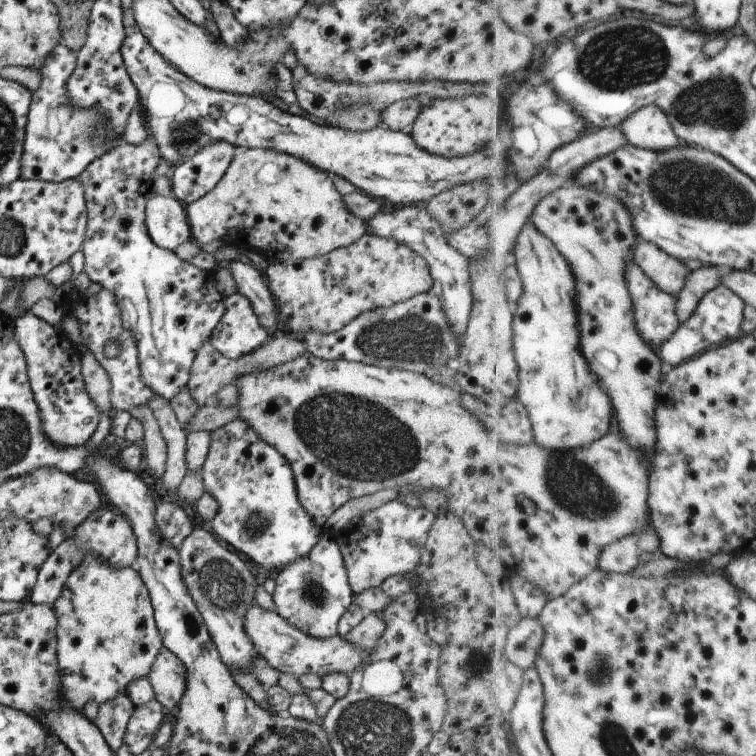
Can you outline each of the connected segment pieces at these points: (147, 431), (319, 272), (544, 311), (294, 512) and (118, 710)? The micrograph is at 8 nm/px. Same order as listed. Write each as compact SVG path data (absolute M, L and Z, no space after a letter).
M147 404L136 406L136 408L132 408L129 412L143 426L143 438L140 444L148 468L156 476L162 476L162 472L166 470L167 452L166 441L162 434L160 434L158 420L156 420L156 417L152 414L152 409Z
M368 233L350 246L337 248L320 258L270 262L264 276L278 308L278 331L291 333L296 338L303 338L308 332L334 334L360 314L394 306L413 296L428 293L434 286L430 268L422 256L394 239Z
M532 220L526 224L522 234L520 234L520 240L516 248L516 260L515 263L524 278L524 296L515 305L515 317L514 317L514 346L516 350L516 356L518 362L520 362L520 378L522 384L520 384L519 399L526 405L526 408L530 411L530 416L535 430L535 443L548 448L548 450L576 450L583 449L584 446L592 446L596 440L604 438L612 428L612 418L614 418L614 404L612 404L612 398L602 390L602 384L600 384L600 378L598 374L590 368L590 362L586 360L584 356L584 350L582 350L582 332L580 332L580 318L578 318L578 310L576 310L576 284L578 279L575 277L575 269L572 266L570 259L556 246L556 242L552 238L548 238L548 235L544 234L542 230Z
M234 419L210 432L212 442L202 465L201 477L204 490L216 500L218 512L212 519L212 530L218 538L228 542L238 552L244 552L254 565L266 569L284 569L298 558L304 558L320 540L322 529L306 514L298 494L292 467L275 446L264 442L251 426Z
M120 692L108 702L102 702L99 705L98 716L94 724L114 754L117 754L124 744L125 730L134 708L127 692Z

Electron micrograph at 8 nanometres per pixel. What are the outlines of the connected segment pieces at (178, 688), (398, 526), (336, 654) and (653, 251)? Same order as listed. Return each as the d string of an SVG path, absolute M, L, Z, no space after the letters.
M163 647L147 676L154 696L164 708L178 706L186 688L186 669L183 662Z
M394 499L378 510L355 515L340 529L340 536L336 541L353 592L360 594L368 588L380 587L387 578L413 572L416 567L421 566L423 546L427 542L435 515L424 507L408 508Z
M257 603L252 604L244 614L244 630L259 657L264 658L274 670L293 674L296 678L302 674L316 674L322 677L332 672L346 672L350 676L370 656L369 652L356 648L340 635L324 640L312 638L288 624L276 611L266 610Z
M640 240L640 246L636 246L636 262L656 282L658 288L676 296L682 294L688 276L694 272L686 266L684 260L646 240Z

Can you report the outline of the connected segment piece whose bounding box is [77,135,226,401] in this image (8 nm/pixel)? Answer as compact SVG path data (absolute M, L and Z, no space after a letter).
M148 135L148 138L144 142L140 142L140 146L132 146L126 142L122 142L120 146L116 146L112 150L108 150L102 156L95 158L80 176L80 182L84 184L85 190L85 205L87 210L87 227L84 235L84 244L82 244L81 251L85 254L85 270L88 278L91 282L96 282L100 284L101 288L109 290L114 294L116 298L116 304L120 308L120 314L122 314L122 326L124 330L128 330L130 334L134 334L136 338L136 344L139 352L139 369L141 372L142 380L148 384L148 388L152 388L154 394L158 394L164 400L171 401L174 396L178 396L182 392L184 386L188 387L190 378L190 368L194 358L196 358L196 352L200 348L202 342L206 342L211 337L213 329L216 328L222 314L224 314L224 299L225 295L221 293L217 284L214 284L215 273L208 272L208 270L200 270L196 268L193 264L183 261L174 251L160 248L153 240L150 238L149 232L147 231L145 220L146 220L146 199L152 186L152 181L154 179L154 170L160 162L160 150L154 142L154 138Z

